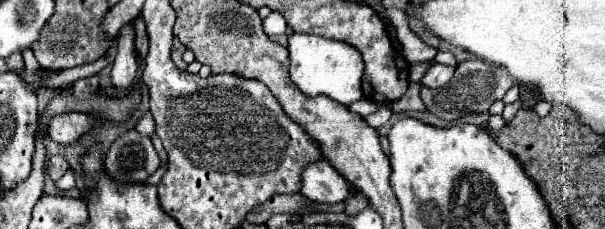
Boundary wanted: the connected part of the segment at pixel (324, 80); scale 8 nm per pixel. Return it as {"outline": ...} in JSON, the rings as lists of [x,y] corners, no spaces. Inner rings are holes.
{"outline":[[[292,33],[288,35],[288,53],[292,61],[290,79],[304,95],[326,95],[342,105],[350,105],[362,99],[360,83],[364,73],[364,61],[354,47],[348,47],[348,43],[308,33]]]}

